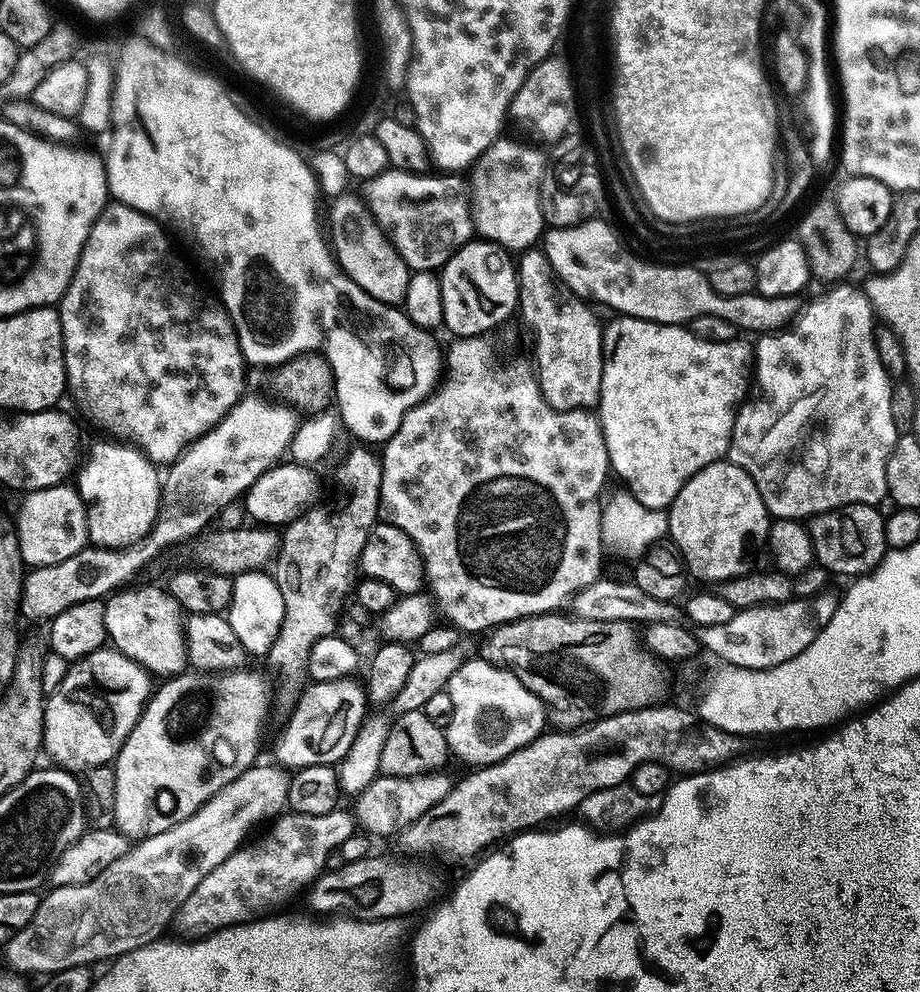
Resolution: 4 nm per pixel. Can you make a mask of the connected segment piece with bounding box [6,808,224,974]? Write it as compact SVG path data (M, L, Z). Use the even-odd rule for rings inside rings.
M199 808L193 816L186 818L181 824L174 824L167 828L165 832L154 832L151 836L139 841L129 852L122 858L118 858L112 864L107 866L97 874L92 880L87 880L85 884L75 884L74 886L62 886L61 888L53 887L52 893L41 899L38 910L34 914L34 918L30 918L30 922L21 932L12 935L12 939L6 945L8 958L17 971L27 972L26 970L36 970L44 972L40 974L51 974L61 972L67 968L78 968L81 966L95 965L95 960L111 961L117 956L123 956L135 950L135 948L143 948L145 944L153 943L157 939L156 934L168 923L171 923L172 917L178 907L178 903L192 892L197 882L207 874L210 870L214 870L214 866L218 866L224 861L220 856L216 856L216 860L212 860L212 856L208 856L208 871L205 868L196 868L196 872L192 872L192 860L204 860L204 852L208 852L208 848L212 848L212 840L204 840L204 824L200 824L200 820L204 820L204 811Z

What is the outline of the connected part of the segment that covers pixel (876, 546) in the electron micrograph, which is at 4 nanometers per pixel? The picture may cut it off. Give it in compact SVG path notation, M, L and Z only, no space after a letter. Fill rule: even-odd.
M848 504L844 508L835 508L829 512L820 512L807 521L806 527L813 544L815 563L827 568L829 573L840 576L852 576L859 578L872 571L886 555L888 543L886 542L886 530L884 529L883 511L879 507L870 504Z

